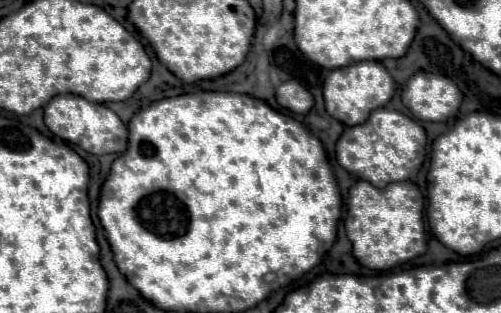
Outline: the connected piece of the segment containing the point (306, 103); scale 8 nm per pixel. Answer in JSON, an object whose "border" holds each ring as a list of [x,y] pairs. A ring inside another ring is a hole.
{"border":[[[284,81],[276,87],[276,101],[280,107],[294,113],[308,113],[314,105],[312,95],[298,81]]]}

